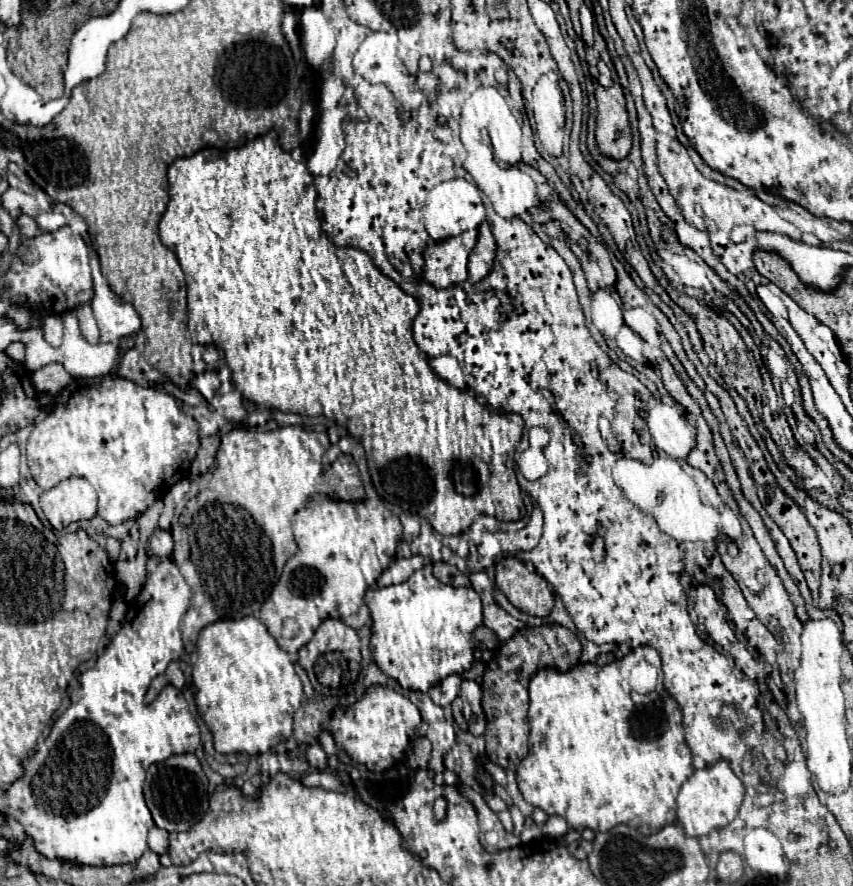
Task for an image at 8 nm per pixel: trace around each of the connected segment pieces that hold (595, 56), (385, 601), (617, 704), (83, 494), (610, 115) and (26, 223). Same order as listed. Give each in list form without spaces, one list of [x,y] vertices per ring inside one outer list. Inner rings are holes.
[[[597,31],[597,37],[595,44],[592,47],[586,46],[586,61],[589,64],[589,73],[591,77],[596,81],[599,76],[599,72],[597,67],[597,64],[600,60],[604,60],[605,63],[612,69],[614,69],[614,65],[611,61],[610,55],[603,54],[603,50],[607,49],[605,39],[601,36],[601,34]]]
[[[426,564],[402,584],[394,584],[388,588],[368,588],[364,602],[372,618],[372,632],[370,632],[372,658],[378,664],[378,668],[382,668],[386,676],[398,680],[402,688],[428,692],[446,676],[462,674],[470,670],[474,662],[472,632],[482,624],[482,600],[474,592],[474,588],[466,588],[466,586],[454,588],[442,584],[438,578],[434,578],[432,566]]]
[[[628,654],[622,660],[616,660],[616,662],[606,664],[606,666],[578,664],[574,668],[570,668],[568,672],[558,672],[556,668],[540,668],[530,678],[528,690],[530,690],[530,710],[528,710],[528,720],[530,720],[528,748],[530,750],[528,750],[526,758],[520,762],[520,766],[516,768],[518,788],[520,788],[526,802],[530,802],[536,808],[542,808],[548,816],[562,816],[570,824],[570,828],[574,828],[574,830],[590,828],[594,832],[598,832],[598,830],[608,832],[616,824],[626,824],[626,826],[638,828],[642,834],[650,834],[650,832],[656,832],[656,830],[664,828],[666,824],[676,822],[676,796],[678,796],[680,786],[692,776],[694,768],[692,768],[692,754],[690,754],[690,748],[686,746],[684,732],[682,732],[680,706],[662,686],[660,656],[630,656]],[[640,660],[648,660],[650,664],[654,664],[658,668],[658,686],[656,686],[656,692],[652,692],[652,694],[636,694],[628,684],[628,672],[632,670],[632,664],[638,664]]]
[[[68,478],[40,496],[40,506],[54,526],[62,530],[72,522],[96,516],[96,492],[84,478]]]
[[[614,82],[610,88],[596,86],[597,118],[596,142],[604,156],[622,160],[628,156],[632,146],[630,122],[626,114],[626,102],[622,94],[622,86]]]
[[[20,216],[18,218],[18,226],[20,226],[20,230],[22,230],[24,236],[38,236],[40,234],[38,224],[32,218],[28,218],[28,216]]]

